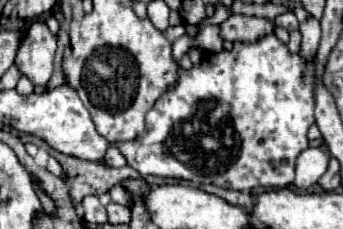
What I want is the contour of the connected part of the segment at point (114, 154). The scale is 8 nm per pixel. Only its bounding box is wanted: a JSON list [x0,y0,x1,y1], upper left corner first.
[105,146,127,166]

